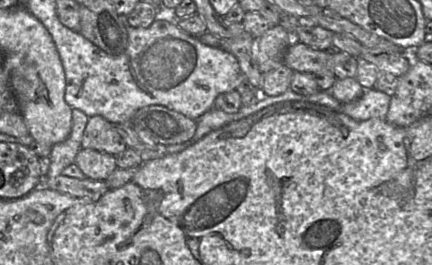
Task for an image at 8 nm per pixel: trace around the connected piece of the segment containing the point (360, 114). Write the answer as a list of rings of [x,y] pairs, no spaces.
[[[375,88],[365,89],[360,98],[349,103],[340,103],[342,114],[356,121],[372,118],[385,120],[391,102],[391,96]]]

